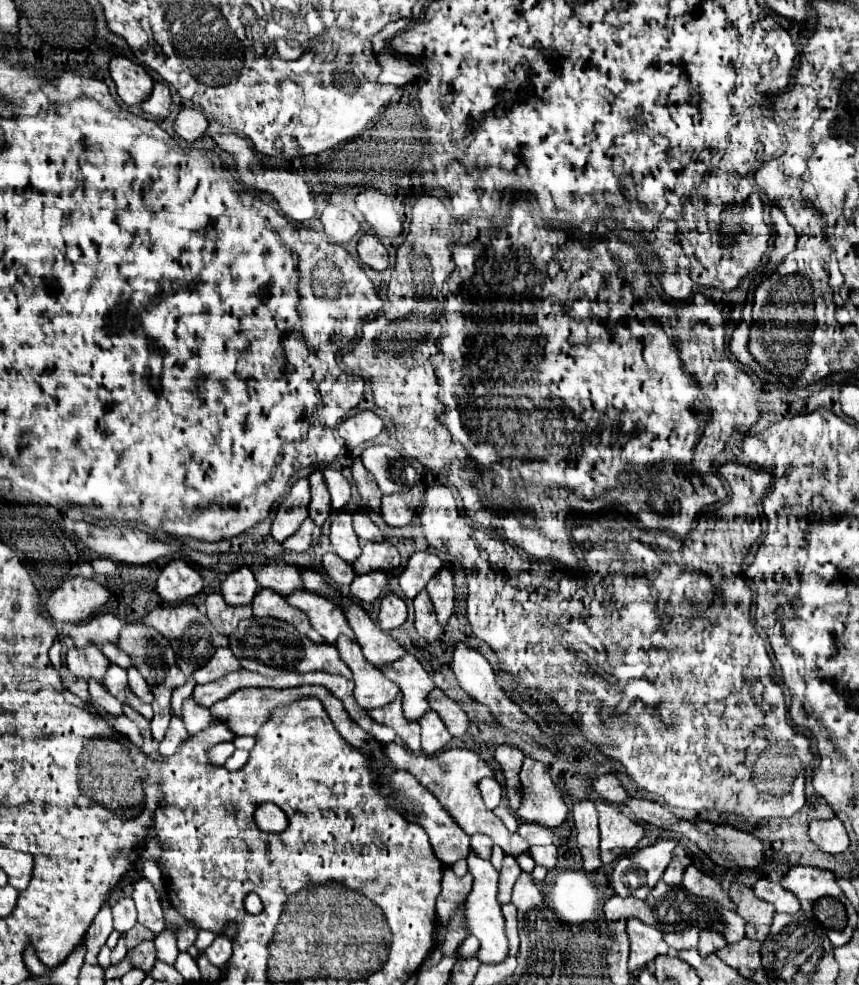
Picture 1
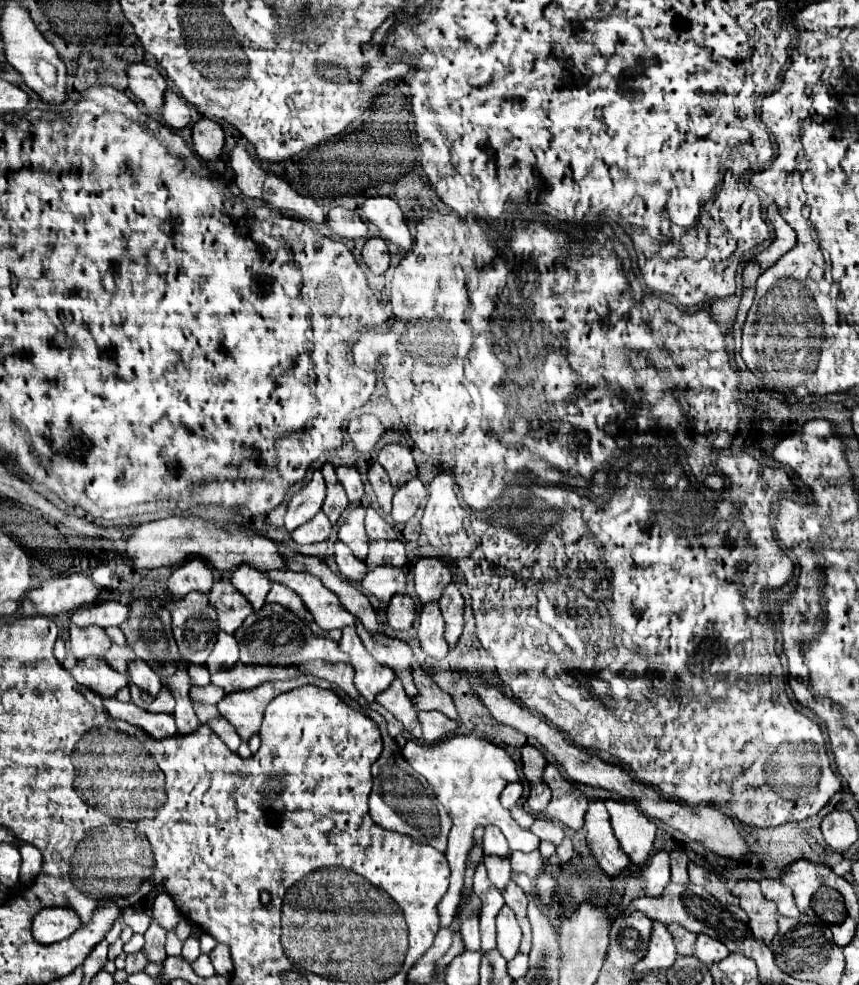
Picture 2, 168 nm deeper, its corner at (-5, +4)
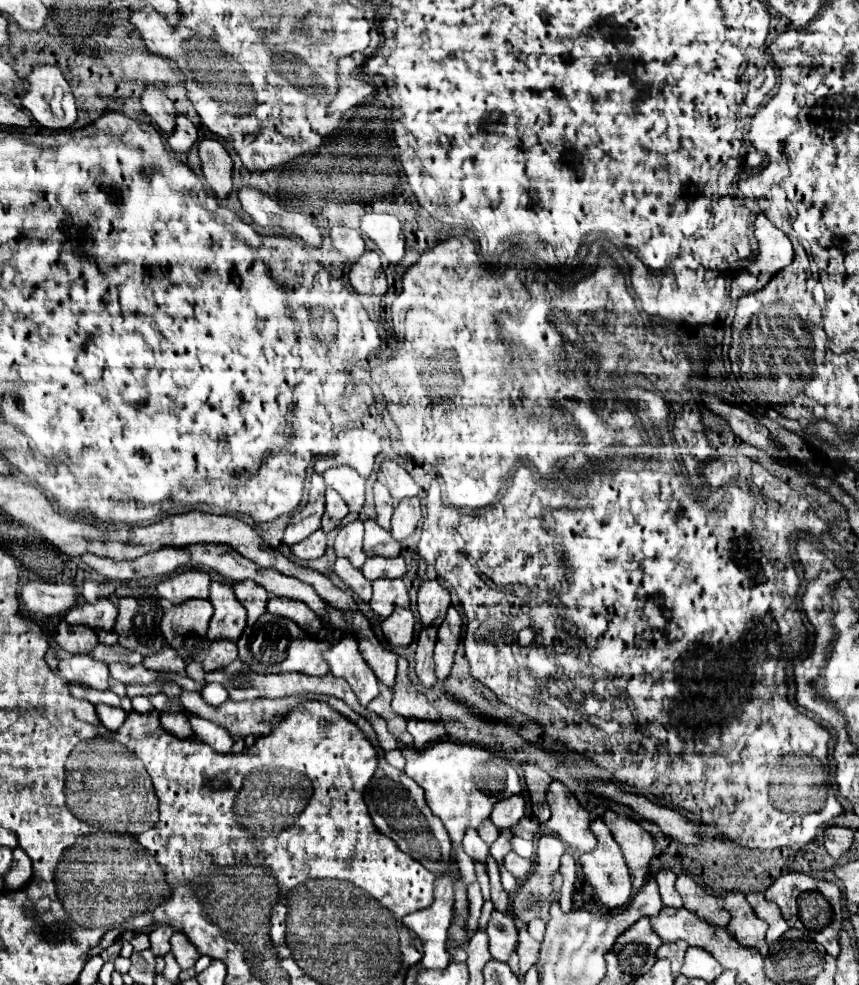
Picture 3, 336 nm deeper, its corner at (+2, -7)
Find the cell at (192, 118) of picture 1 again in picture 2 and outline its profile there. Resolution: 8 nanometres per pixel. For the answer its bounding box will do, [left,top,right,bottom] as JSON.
[193,119,225,161]

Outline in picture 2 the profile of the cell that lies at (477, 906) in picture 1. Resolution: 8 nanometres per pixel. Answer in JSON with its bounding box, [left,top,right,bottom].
[496,905,521,961]

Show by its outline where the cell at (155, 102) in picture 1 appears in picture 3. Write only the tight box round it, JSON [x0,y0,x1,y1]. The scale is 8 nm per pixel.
[168,114,198,154]

